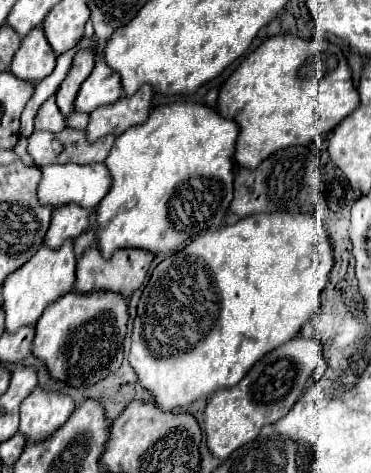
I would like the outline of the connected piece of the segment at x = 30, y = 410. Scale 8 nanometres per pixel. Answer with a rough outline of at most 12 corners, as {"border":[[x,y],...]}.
{"border":[[36,387],[20,407],[18,431],[44,441],[68,421],[68,395]]}

